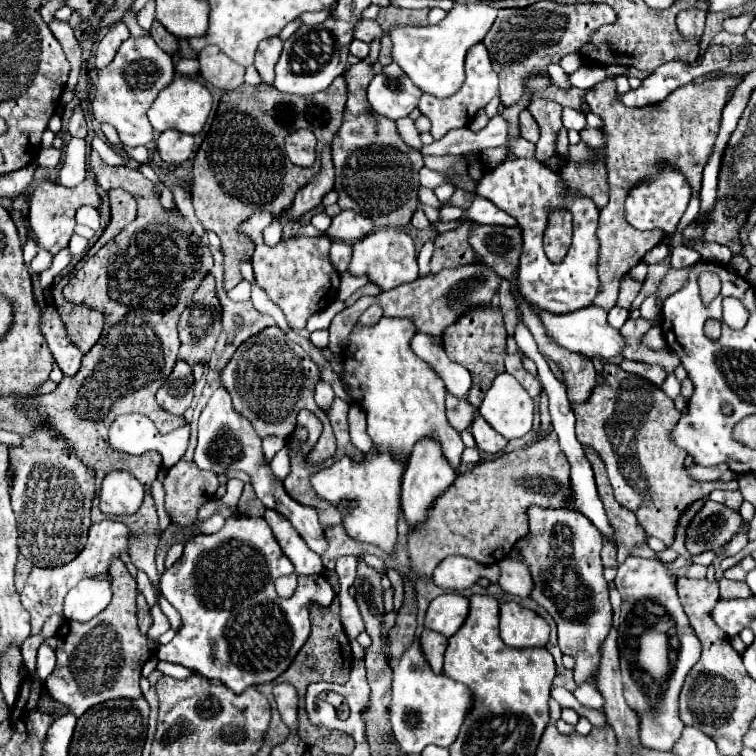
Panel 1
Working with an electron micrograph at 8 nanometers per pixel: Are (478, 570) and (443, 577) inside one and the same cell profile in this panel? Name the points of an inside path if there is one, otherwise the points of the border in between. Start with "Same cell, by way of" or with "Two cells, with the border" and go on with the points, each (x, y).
Same cell, by way of (459, 574), (446, 572)

